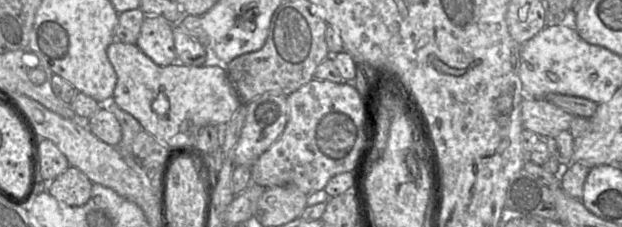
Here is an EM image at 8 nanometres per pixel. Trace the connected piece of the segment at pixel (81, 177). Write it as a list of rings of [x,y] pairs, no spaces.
[[[69,168],[48,183],[48,190],[57,200],[69,206],[82,206],[91,196],[93,182],[78,168]]]

